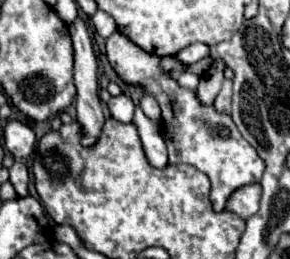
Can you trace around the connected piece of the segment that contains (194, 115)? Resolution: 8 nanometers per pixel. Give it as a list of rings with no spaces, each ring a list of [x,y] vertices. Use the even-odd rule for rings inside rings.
[[[113,32],[107,38],[107,60],[123,82],[139,84],[143,86],[143,90],[151,92],[157,98],[163,112],[169,164],[189,164],[209,176],[211,204],[215,212],[221,212],[225,208],[225,202],[233,190],[261,180],[265,162],[261,162],[255,148],[239,134],[231,116],[217,114],[213,106],[201,106],[195,92],[181,88],[167,72],[161,70],[161,58],[157,58],[155,54],[145,54],[121,32]],[[215,128],[227,128],[229,136],[219,136]]]

